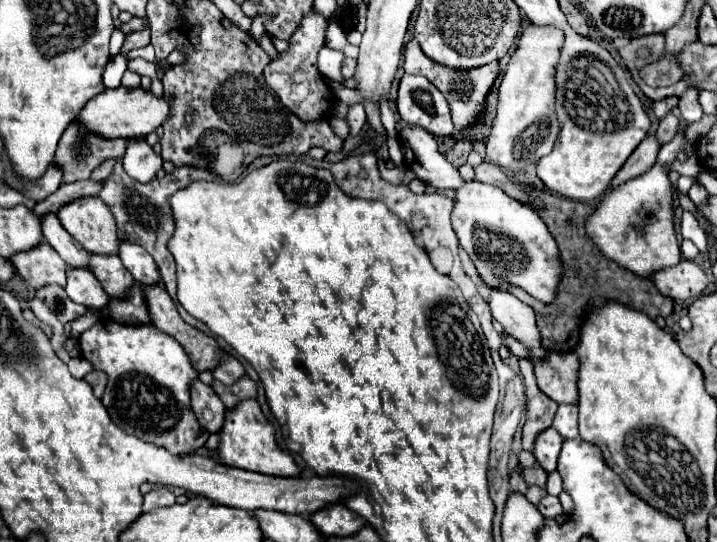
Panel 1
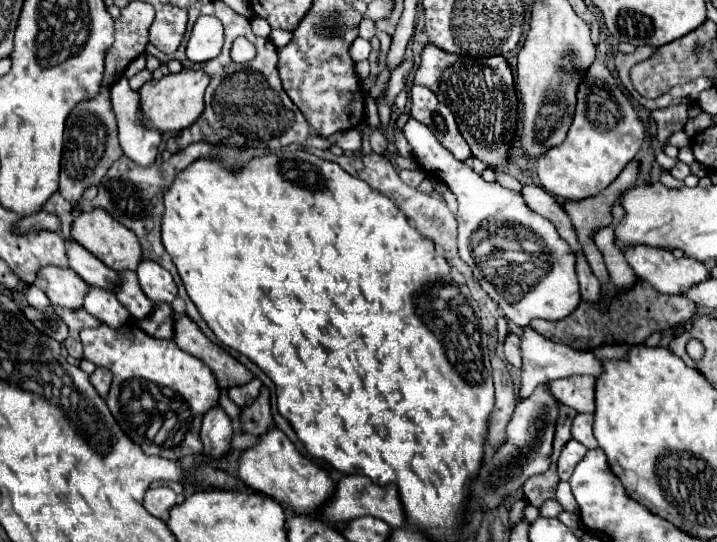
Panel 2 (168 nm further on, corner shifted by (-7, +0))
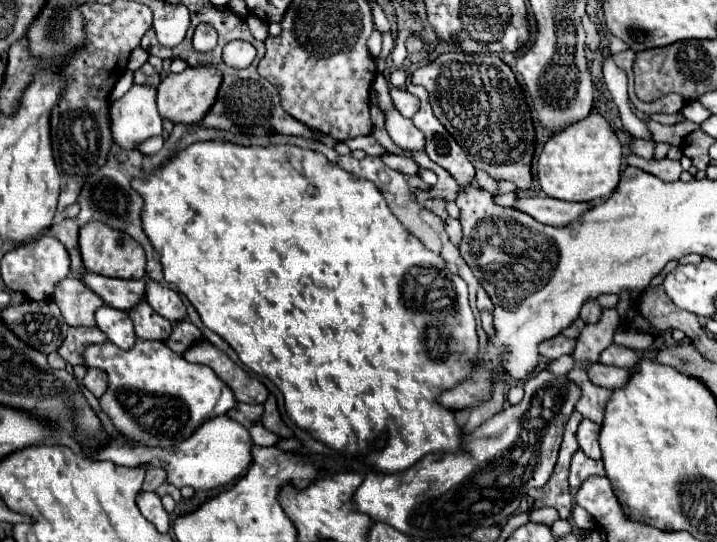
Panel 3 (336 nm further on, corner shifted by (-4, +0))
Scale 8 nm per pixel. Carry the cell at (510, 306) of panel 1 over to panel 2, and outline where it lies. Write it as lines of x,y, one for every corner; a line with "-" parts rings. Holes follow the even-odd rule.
526,328
522,332
522,358
524,358
524,370
520,376
520,388
518,388
518,396
524,400
532,394
532,388
536,388
536,384
542,382
550,382
556,378
568,378
568,376
576,376
576,374
590,374
594,378
598,378
604,370
602,362
592,354
592,352
580,352
580,350
572,350
564,344
556,344
544,336
540,336
538,332
534,332
532,328

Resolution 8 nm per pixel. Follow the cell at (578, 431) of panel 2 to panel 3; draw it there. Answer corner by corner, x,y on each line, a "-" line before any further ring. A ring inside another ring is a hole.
583,418
581,424
579,424
579,430
577,430
577,442
579,442
579,448
589,456
589,458
595,458
599,460
601,458
601,450
599,450
599,442
597,442
597,436
599,436
599,424

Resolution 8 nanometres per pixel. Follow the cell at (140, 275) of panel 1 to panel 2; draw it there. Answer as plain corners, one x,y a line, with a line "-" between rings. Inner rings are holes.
142,260
136,274
144,294
154,304
172,304
178,290
168,270
160,268
160,264
152,264
150,260

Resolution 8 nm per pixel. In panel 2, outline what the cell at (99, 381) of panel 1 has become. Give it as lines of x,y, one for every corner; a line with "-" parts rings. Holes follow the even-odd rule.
96,368
96,372
90,376
92,386
96,388
96,392
106,398
108,390
110,390
110,382
112,382
112,372
108,372
106,368

